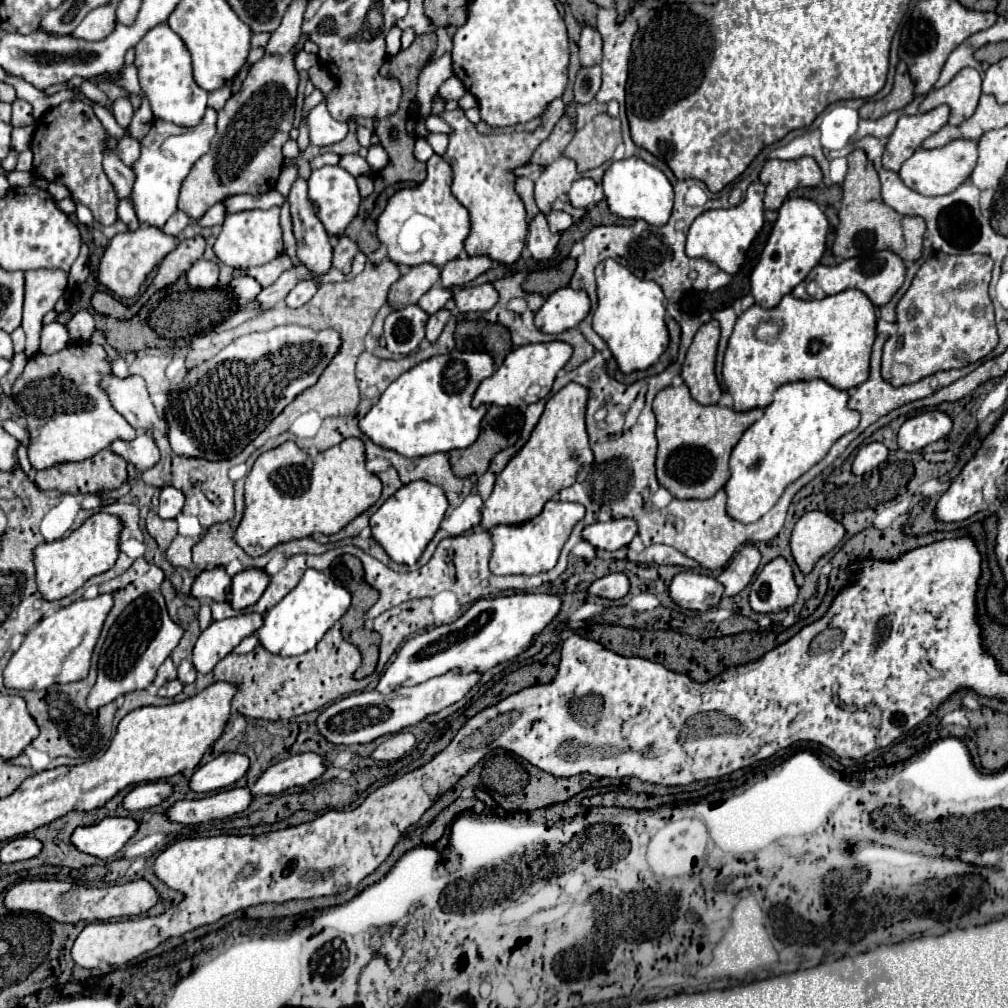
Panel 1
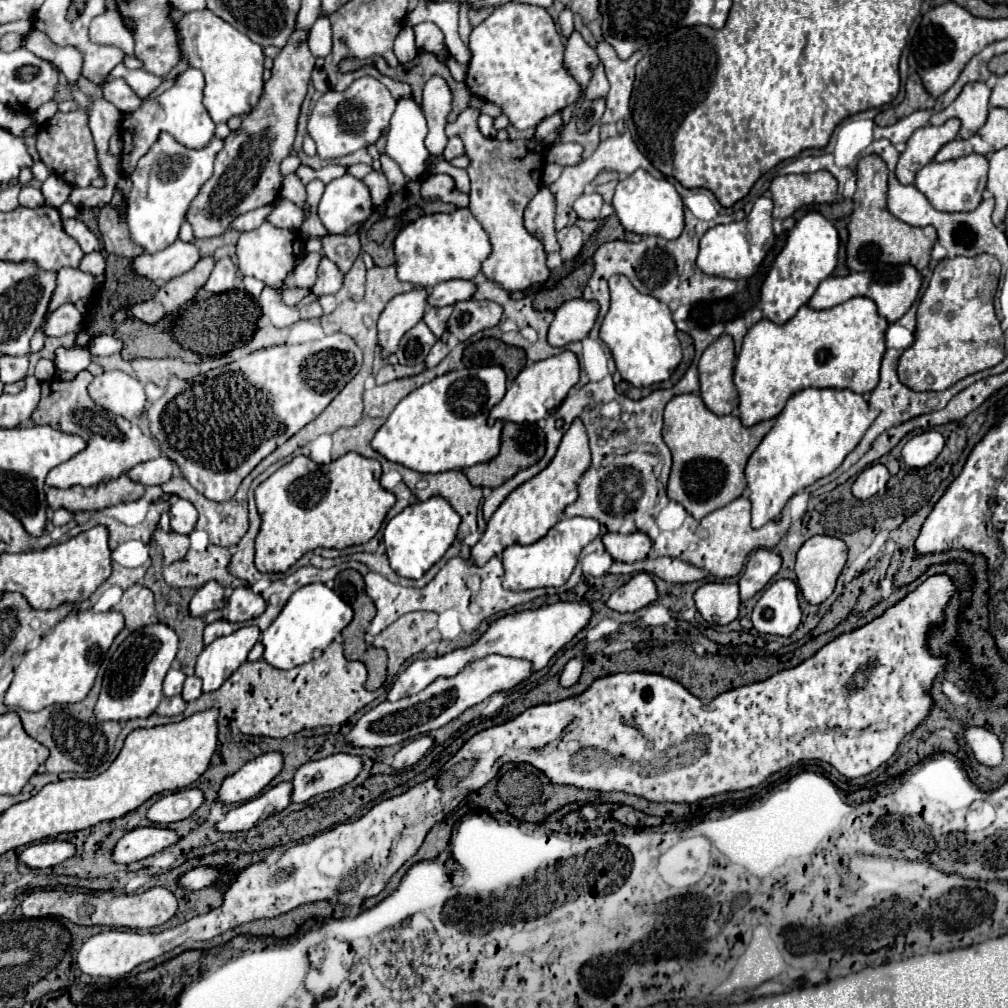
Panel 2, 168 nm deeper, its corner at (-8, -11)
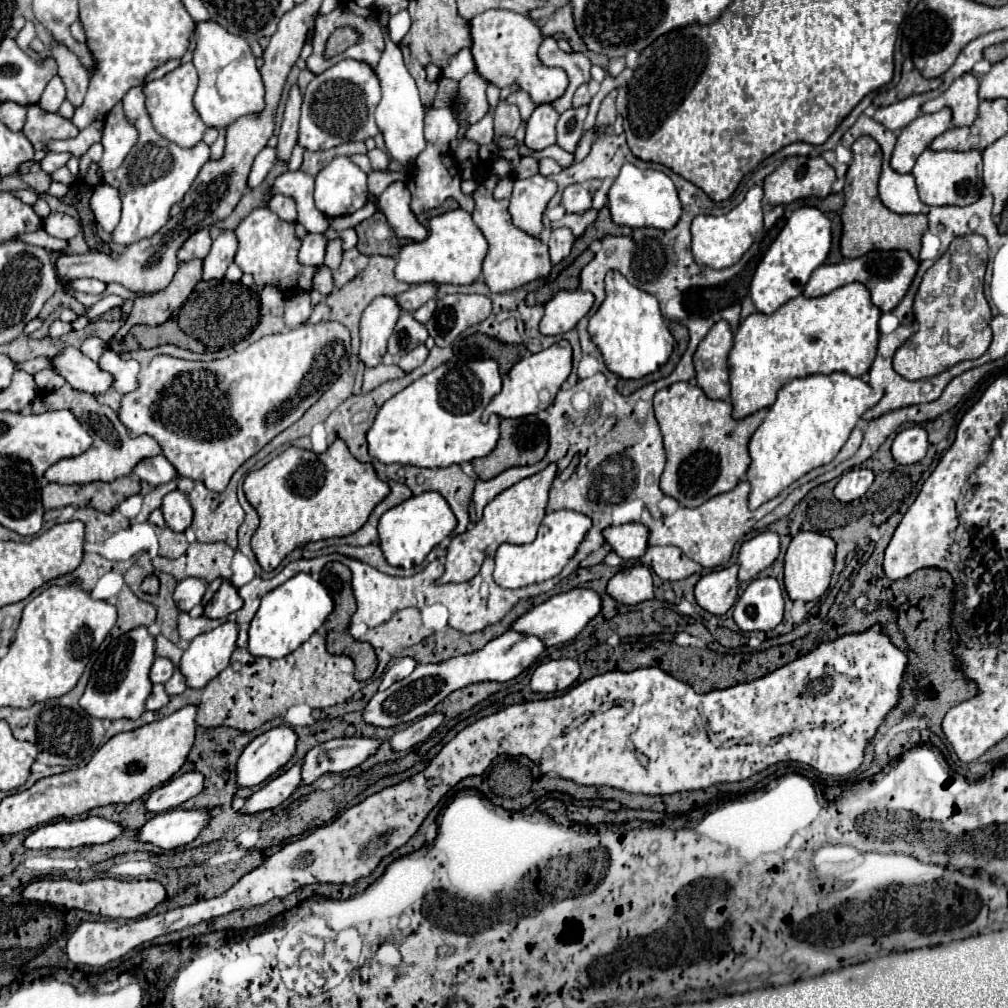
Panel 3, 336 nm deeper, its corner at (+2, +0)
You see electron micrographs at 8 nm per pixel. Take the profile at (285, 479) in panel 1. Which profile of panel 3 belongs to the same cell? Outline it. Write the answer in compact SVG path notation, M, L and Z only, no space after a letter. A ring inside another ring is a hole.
M336 439L326 453L316 455L308 449L288 447L284 453L274 457L262 469L252 471L244 481L244 493L250 505L260 515L260 527L252 537L252 551L264 571L274 571L288 553L296 547L306 545L310 541L330 539L330 537L346 537L356 533L370 517L372 509L390 493L386 481L382 481L370 463L360 463L352 457L346 443Z

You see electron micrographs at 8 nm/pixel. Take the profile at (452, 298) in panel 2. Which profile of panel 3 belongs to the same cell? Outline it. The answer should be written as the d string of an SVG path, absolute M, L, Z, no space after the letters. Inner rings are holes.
M422 283L422 285L412 285L406 293L400 293L396 297L396 301L398 301L398 307L402 311L412 313L412 311L420 309L426 301L434 299L434 295L436 295L436 285L434 283Z

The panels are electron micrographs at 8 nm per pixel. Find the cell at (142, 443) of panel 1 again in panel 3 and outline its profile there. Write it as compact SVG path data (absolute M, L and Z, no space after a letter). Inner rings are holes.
M156 455L156 457L150 457L150 459L144 459L136 465L134 473L146 481L148 485L152 487L158 487L158 485L164 485L168 481L172 481L174 477L178 477L176 469L172 467L172 463L164 457L164 455Z

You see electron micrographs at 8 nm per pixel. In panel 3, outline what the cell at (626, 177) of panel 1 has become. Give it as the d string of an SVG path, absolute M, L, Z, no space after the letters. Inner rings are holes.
M626 163L620 171L620 175L616 177L616 181L610 187L608 193L608 207L612 211L612 219L618 225L624 227L656 227L656 229L672 229L680 215L682 215L682 207L680 207L680 199L676 193L676 187L672 183L672 179L662 173L662 171L654 171L654 169L638 169L632 163Z

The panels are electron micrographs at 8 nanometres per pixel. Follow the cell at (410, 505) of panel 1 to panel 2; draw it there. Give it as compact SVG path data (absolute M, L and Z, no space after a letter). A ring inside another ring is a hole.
M432 496L426 502L416 502L396 514L384 528L384 544L386 556L392 568L404 578L422 578L424 572L436 564L450 544L456 538L456 530L460 524L458 512L440 496Z

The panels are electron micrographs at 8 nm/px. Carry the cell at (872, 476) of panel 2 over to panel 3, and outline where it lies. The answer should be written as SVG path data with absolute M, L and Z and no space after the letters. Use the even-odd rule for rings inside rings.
M850 469L844 473L834 487L834 497L842 503L852 503L854 499L860 499L868 487L874 481L874 473L870 469Z

